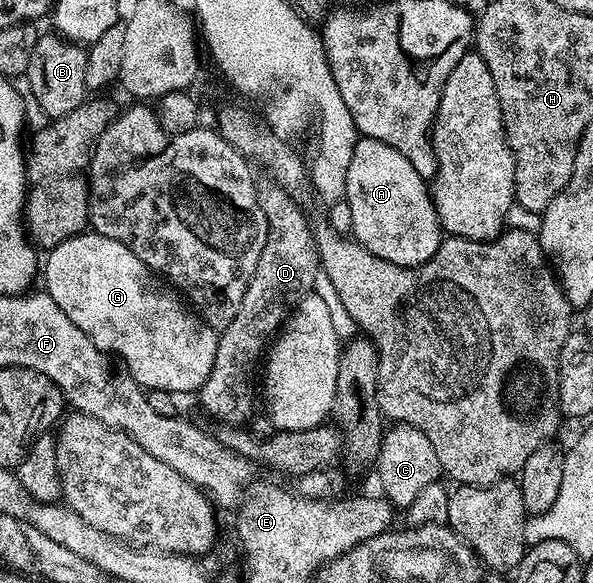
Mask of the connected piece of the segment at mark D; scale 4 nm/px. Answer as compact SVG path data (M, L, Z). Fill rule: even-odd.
M275 184L267 185L261 185L258 190L260 207L266 216L268 225L266 244L262 248L262 256L258 256L258 268L254 272L254 276L250 276L246 296L242 296L242 304L238 304L238 312L234 312L234 320L230 320L230 324L225 330L219 331L214 368L210 368L210 376L206 376L206 380L200 385L198 391L201 408L210 417L217 418L215 421L220 424L244 424L253 417L252 405L255 404L256 398L258 402L258 363L261 361L270 339L284 325L288 315L296 309L297 304L307 294L313 293L314 278L322 270L320 253L316 251L314 226L311 221L308 223L307 216L300 211L301 203L290 197L284 187Z

